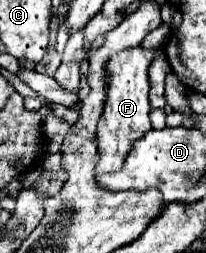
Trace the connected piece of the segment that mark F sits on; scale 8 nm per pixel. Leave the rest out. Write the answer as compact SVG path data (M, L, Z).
M133 48L129 52L121 52L109 58L107 62L107 102L105 102L105 116L101 116L101 124L97 126L97 140L99 140L99 152L101 160L95 168L97 174L105 172L117 172L121 170L125 156L129 154L135 140L145 136L145 132L151 130L149 122L149 78L147 68L153 62L157 50L141 50Z

